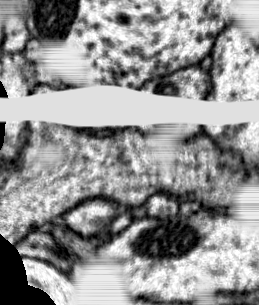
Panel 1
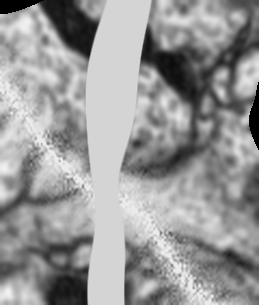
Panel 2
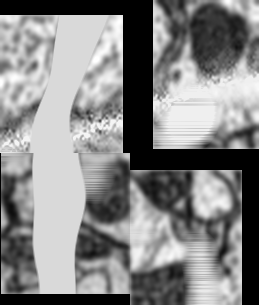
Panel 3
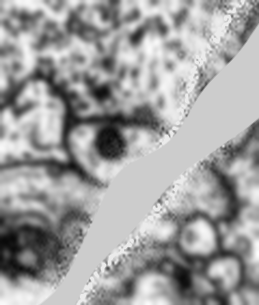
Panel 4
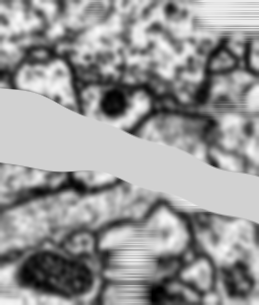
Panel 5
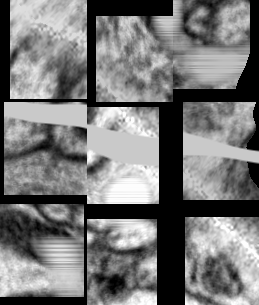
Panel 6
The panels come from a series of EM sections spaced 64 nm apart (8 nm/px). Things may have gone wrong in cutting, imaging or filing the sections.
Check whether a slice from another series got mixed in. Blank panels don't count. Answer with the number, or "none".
3

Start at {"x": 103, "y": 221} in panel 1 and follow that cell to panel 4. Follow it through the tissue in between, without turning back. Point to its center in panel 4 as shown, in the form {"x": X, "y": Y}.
{"x": 201, "y": 240}

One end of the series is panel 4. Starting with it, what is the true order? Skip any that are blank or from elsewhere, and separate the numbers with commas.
4, 5, 6, 2, 1

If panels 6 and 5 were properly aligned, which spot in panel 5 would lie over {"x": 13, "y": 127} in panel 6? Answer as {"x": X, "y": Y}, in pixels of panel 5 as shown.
{"x": 30, "y": 173}

